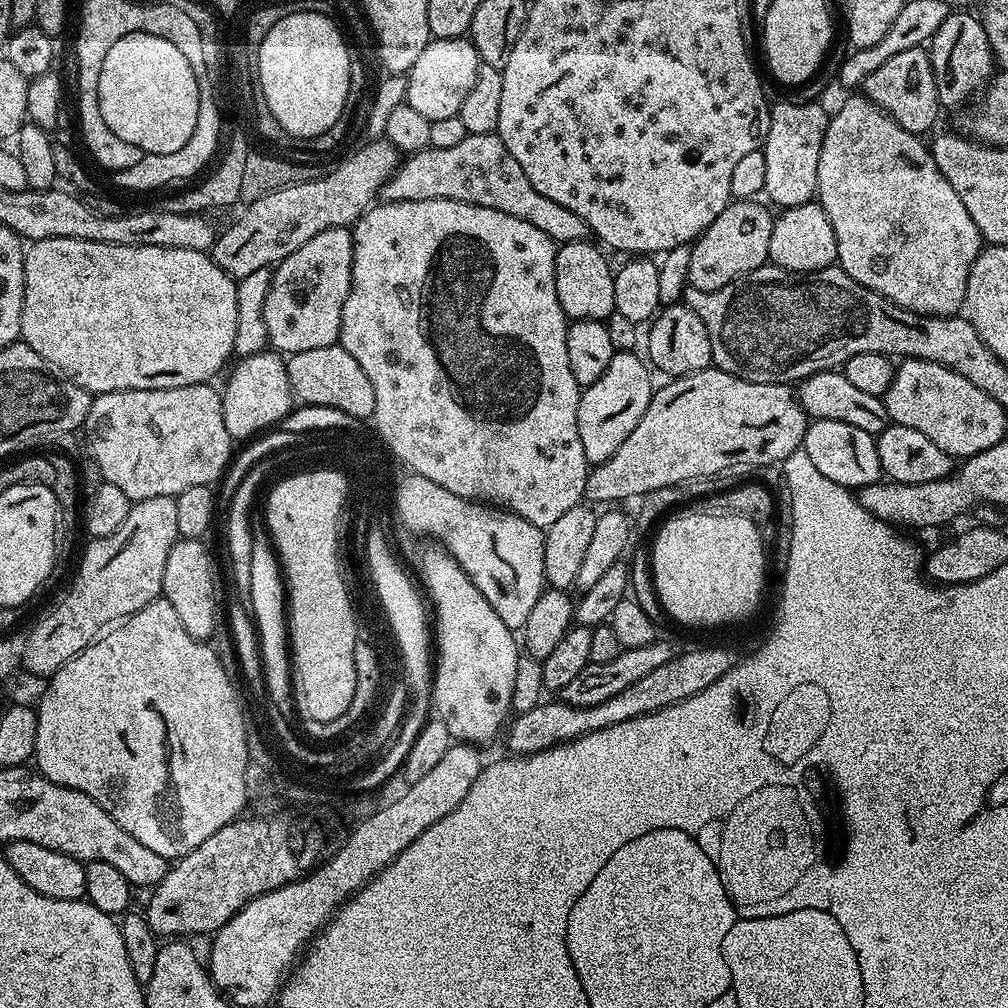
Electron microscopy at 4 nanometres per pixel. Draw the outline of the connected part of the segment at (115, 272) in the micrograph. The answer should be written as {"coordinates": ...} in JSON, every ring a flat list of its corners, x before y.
{"coordinates":[[46,238,37,240,27,245,24,253,24,305,22,306,22,322,20,323,20,340,28,344,43,358,59,375,72,380,78,387,85,388,87,392,99,394,101,392,125,392,126,390,166,390,167,388,181,388,191,384,202,384,211,381,211,376,216,376,220,371,225,371,224,363,233,359,236,347,236,331,238,330,238,294,236,293,237,281,213,262,208,252,198,250,182,250,181,248,167,248,166,246,114,246,106,242,86,242,82,238]]}

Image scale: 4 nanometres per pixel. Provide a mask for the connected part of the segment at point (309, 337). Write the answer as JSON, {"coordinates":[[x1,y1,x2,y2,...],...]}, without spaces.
{"coordinates":[[331,228,314,234,306,246,298,246,281,264,275,265,270,290,262,306,262,318,266,322,268,343,277,353,291,354,302,350,318,350,318,346,330,346,340,339,342,306,350,294,352,285,352,263,354,246,352,233,348,228]]}

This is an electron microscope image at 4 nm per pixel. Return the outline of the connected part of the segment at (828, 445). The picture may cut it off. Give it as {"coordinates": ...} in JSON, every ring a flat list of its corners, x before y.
{"coordinates":[[812,420,804,435,802,452,810,458,818,474,826,474,830,482,838,482,838,486,849,490,859,490,865,488,867,484,875,484,882,476,876,437,846,422]]}

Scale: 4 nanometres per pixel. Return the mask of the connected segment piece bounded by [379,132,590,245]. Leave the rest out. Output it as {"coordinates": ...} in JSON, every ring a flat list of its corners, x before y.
{"coordinates":[[495,132,468,135,447,150,429,146,421,152,411,153,380,187,379,199,384,202,457,200,486,206,490,210,502,210,502,214,514,214,514,218,522,218,522,222,538,226,538,230,556,241,557,245,587,240,590,236,586,222,582,222,574,210,566,210,566,206,550,202,550,198,538,194,538,190,530,186,530,178,522,174,522,166,518,166,514,154,506,150,502,138]]}

